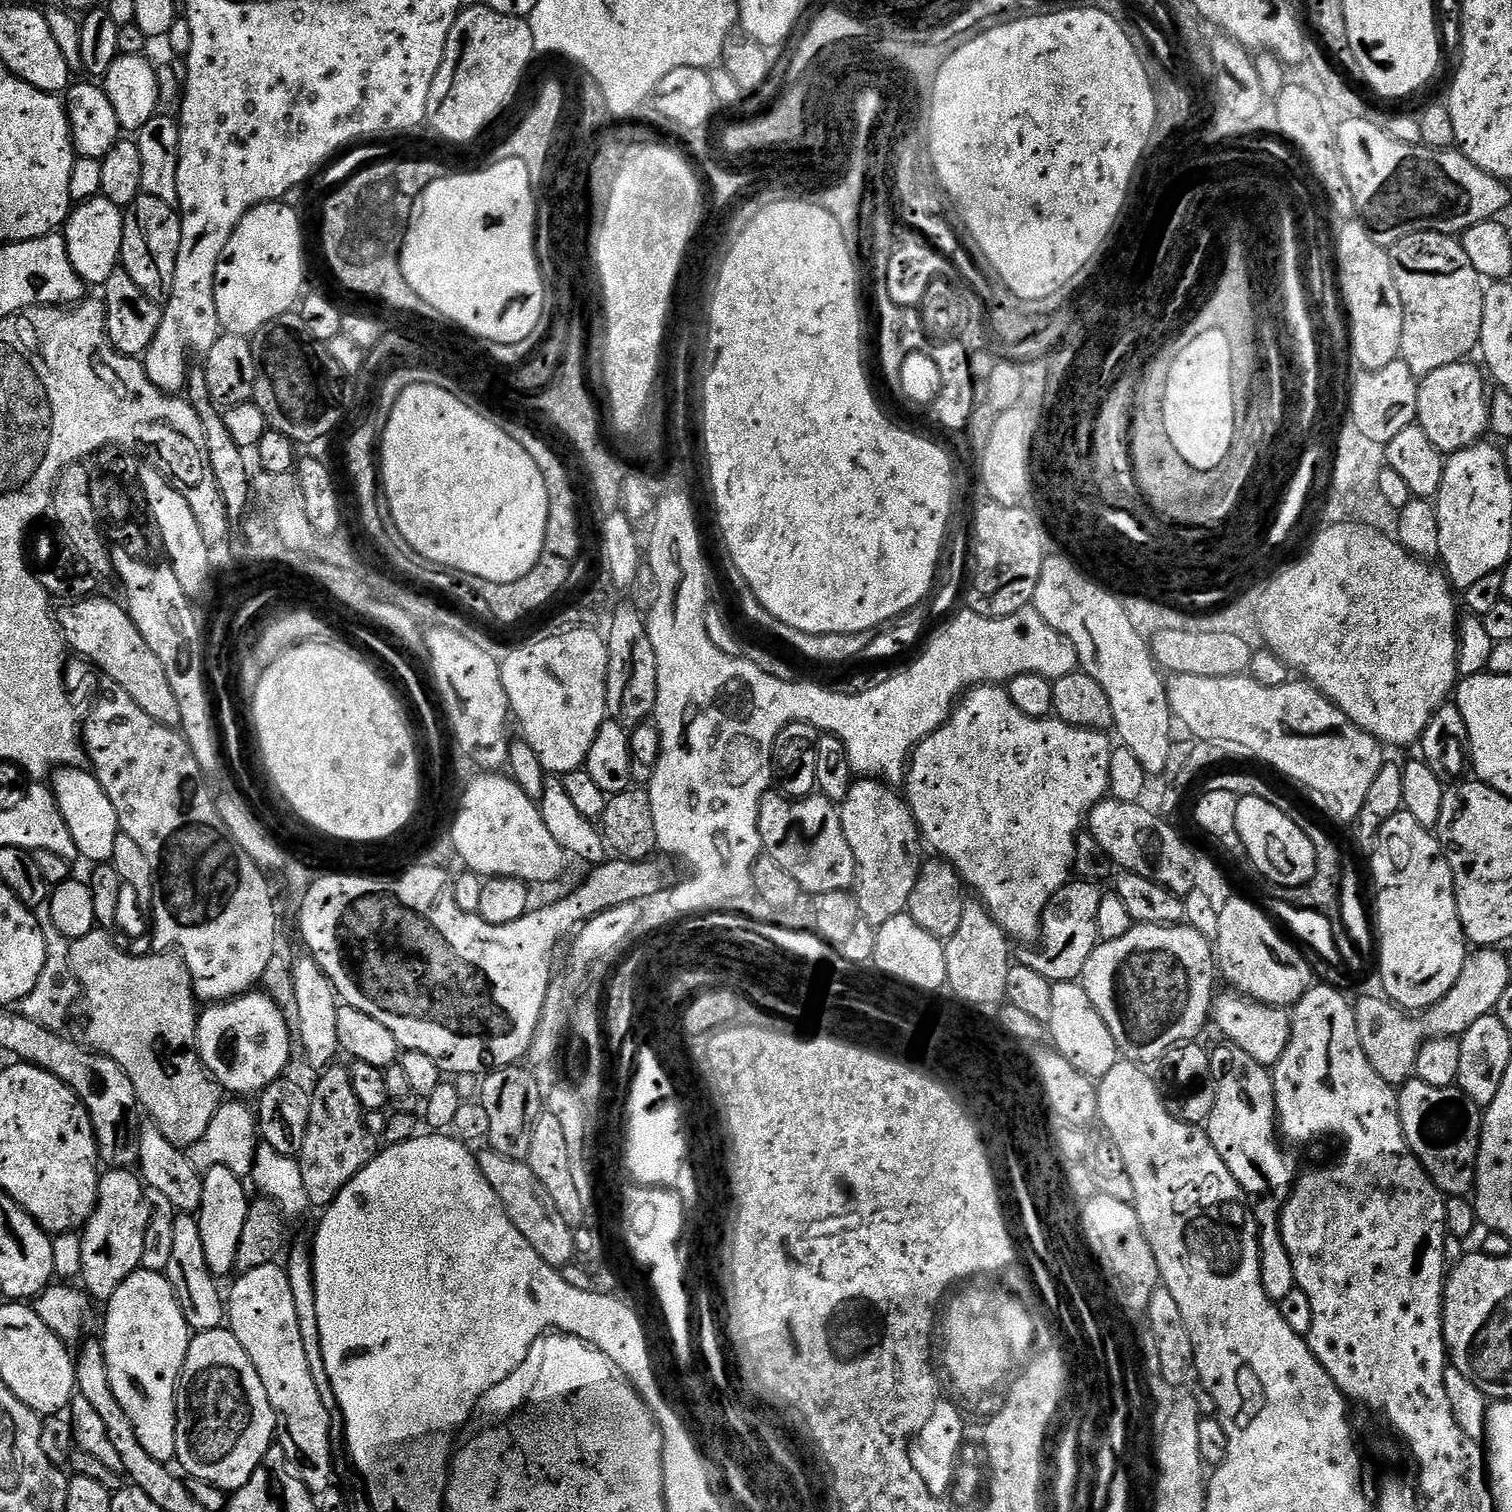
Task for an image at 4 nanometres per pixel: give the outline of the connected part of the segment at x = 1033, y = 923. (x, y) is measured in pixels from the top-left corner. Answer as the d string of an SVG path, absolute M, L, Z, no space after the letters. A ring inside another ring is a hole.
M995 683L977 684L969 688L960 697L952 710L952 715L934 734L927 736L921 744L912 751L906 769L906 779L902 785L903 795L908 801L908 809L916 819L916 827L920 830L923 843L933 848L935 855L941 860L948 861L956 868L957 874L969 889L972 888L981 904L988 909L988 913L996 919L996 925L1013 941L1039 941L1040 920L1044 916L1046 906L1058 890L1073 879L1076 867L1076 837L1080 835L1086 824L1086 817L1093 806L1109 795L1110 758L1114 751L1114 744L1107 740L1103 731L1094 728L1079 728L1070 726L1066 722L1055 718L1030 718L1022 714L1018 706L1008 697L1007 687L997 686Z

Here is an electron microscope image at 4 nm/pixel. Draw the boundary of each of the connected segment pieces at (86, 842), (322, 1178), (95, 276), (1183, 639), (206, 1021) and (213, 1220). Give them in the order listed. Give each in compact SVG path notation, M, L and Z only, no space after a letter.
M60 766L51 773L50 787L56 796L58 810L69 827L71 837L74 838L74 846L78 846L80 856L88 860L111 861L120 823L96 777L84 768Z
M329 1066L315 1077L316 1089L311 1089L308 1102L310 1114L306 1122L306 1138L302 1138L302 1150L298 1153L302 1183L308 1195L308 1203L315 1207L317 1204L317 1209L320 1210L327 1208L347 1184L353 1183L360 1173L371 1165L373 1155L377 1151L376 1144L378 1145L377 1137L368 1133L366 1126L363 1125L365 1111L361 1108L358 1098L354 1098L347 1067L336 1067Z
M103 194L92 200L77 203L68 213L68 222L62 229L62 235L68 247L70 262L85 285L104 285L106 278L110 278L110 274L120 264L123 229L124 213L122 209L106 199Z
M1169 626L1151 635L1152 656L1163 671L1173 675L1194 674L1195 677L1228 677L1247 673L1253 645L1234 634L1210 634L1199 630L1188 632L1182 629L1180 626Z
M251 990L243 996L235 996L233 1000L212 1002L208 1008L199 1013L196 1022L196 1053L208 1070L208 1075L220 1085L225 1093L233 1092L233 1097L248 1098L251 1094L258 1094L270 1082L281 1079L285 1075L284 1067L294 1048L294 1036L290 1031L290 1020L284 1017L284 1012L276 1004L277 1001L263 990Z
M221 1164L211 1165L202 1176L202 1200L195 1223L200 1231L200 1249L204 1252L204 1264L217 1278L223 1278L235 1267L238 1242L242 1238L242 1226L246 1224L250 1203L250 1196L244 1193L244 1183L241 1177L235 1176Z

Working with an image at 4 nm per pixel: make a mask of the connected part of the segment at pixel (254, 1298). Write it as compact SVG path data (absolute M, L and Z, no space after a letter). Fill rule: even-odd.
M273 1262L249 1272L241 1272L235 1278L237 1280L233 1282L232 1289L229 1292L227 1289L226 1292L226 1324L234 1338L242 1342L242 1350L246 1350L250 1362L254 1362L254 1370L258 1370L258 1378L262 1378L262 1386L266 1386L266 1398L270 1398L270 1406L276 1415L275 1439L278 1446L309 1493L327 1492L334 1484L334 1465L330 1450L331 1412L322 1406L321 1395L314 1386L313 1375L310 1374L310 1366L306 1362L294 1297L285 1269L279 1263Z

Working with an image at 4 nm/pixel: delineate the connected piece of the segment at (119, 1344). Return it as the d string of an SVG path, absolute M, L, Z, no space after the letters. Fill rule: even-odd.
M131 1272L106 1301L106 1308L108 1313L104 1316L102 1343L114 1398L118 1398L118 1406L126 1410L126 1418L132 1423L134 1434L138 1434L146 1454L168 1464L176 1459L176 1382L180 1378L180 1367L188 1349L188 1323L186 1318L182 1318L178 1298L174 1298L174 1290L167 1275L162 1272Z

